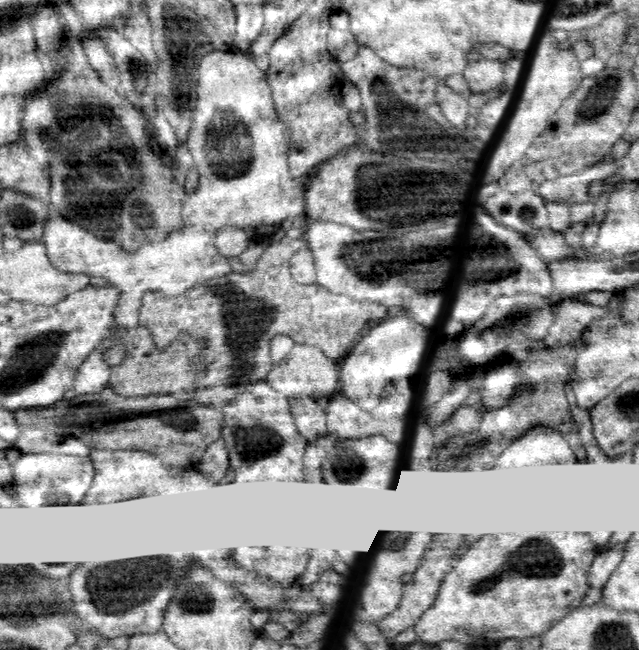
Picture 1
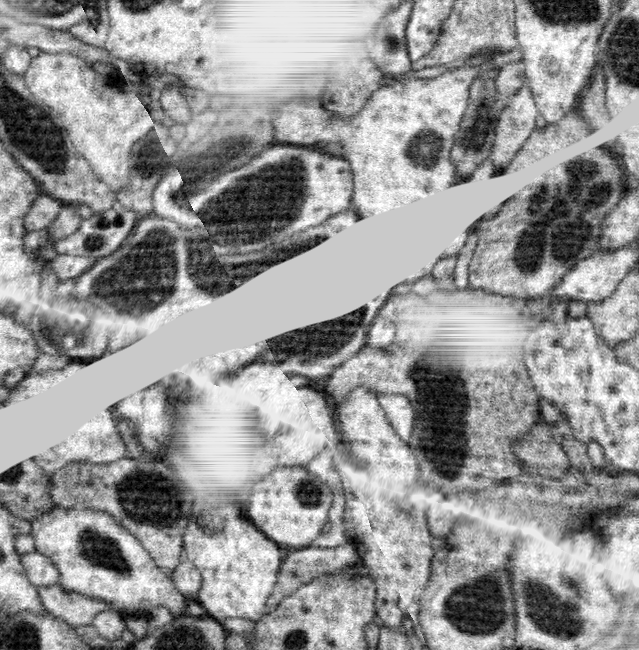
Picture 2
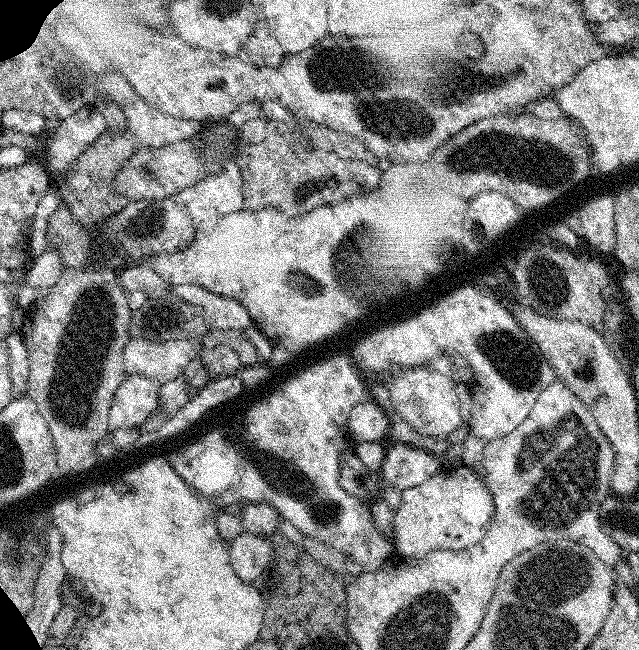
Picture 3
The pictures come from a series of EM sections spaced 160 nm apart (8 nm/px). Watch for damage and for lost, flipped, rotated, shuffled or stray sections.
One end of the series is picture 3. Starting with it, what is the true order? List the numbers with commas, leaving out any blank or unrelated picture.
3, 2, 1

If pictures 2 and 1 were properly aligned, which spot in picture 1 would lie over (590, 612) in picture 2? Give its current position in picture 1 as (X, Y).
(78, 592)

